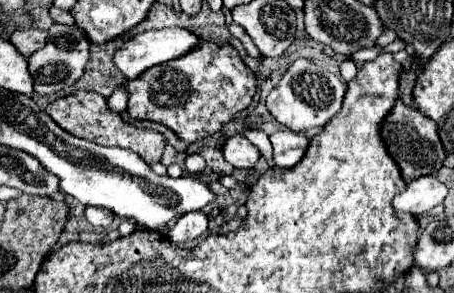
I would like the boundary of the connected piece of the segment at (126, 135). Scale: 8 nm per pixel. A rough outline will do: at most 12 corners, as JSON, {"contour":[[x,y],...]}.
{"contour":[[76,91],[46,113],[64,131],[158,163],[160,133],[124,123],[102,95]]}

